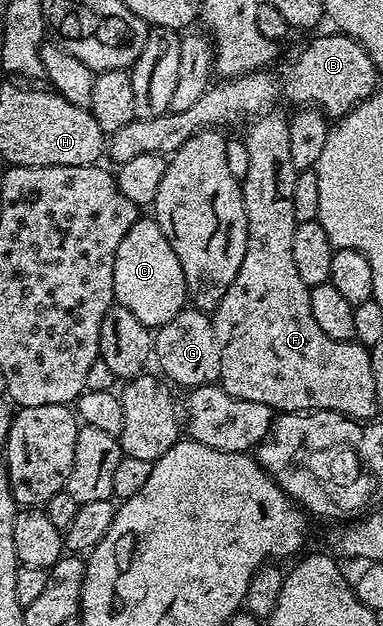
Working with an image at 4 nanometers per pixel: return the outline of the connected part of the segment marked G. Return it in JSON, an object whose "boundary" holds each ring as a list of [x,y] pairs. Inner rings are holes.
{"boundary":[[[191,305],[184,306],[178,314],[170,317],[170,321],[166,321],[166,325],[155,328],[152,350],[154,363],[160,366],[159,374],[169,384],[185,389],[219,384],[222,361],[209,312],[199,311]]]}

